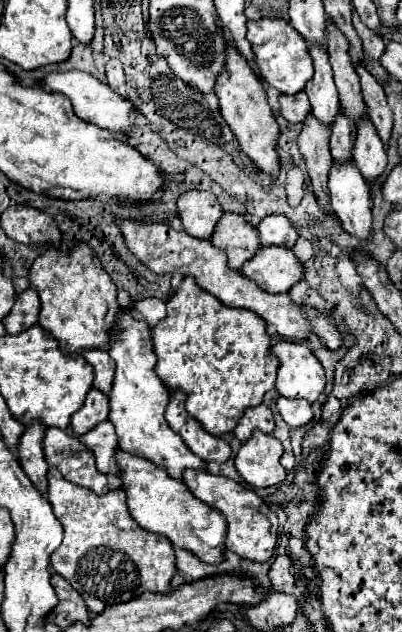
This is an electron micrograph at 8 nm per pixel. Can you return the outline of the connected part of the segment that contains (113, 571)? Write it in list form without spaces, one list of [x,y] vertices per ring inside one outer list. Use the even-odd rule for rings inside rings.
[[[50,467],[48,501],[64,527],[64,541],[52,553],[52,567],[84,597],[92,613],[102,613],[106,607],[126,603],[146,591],[170,593],[170,581],[176,573],[172,543],[162,535],[136,527],[128,515],[124,489],[96,495],[86,487],[68,483],[56,467]]]

